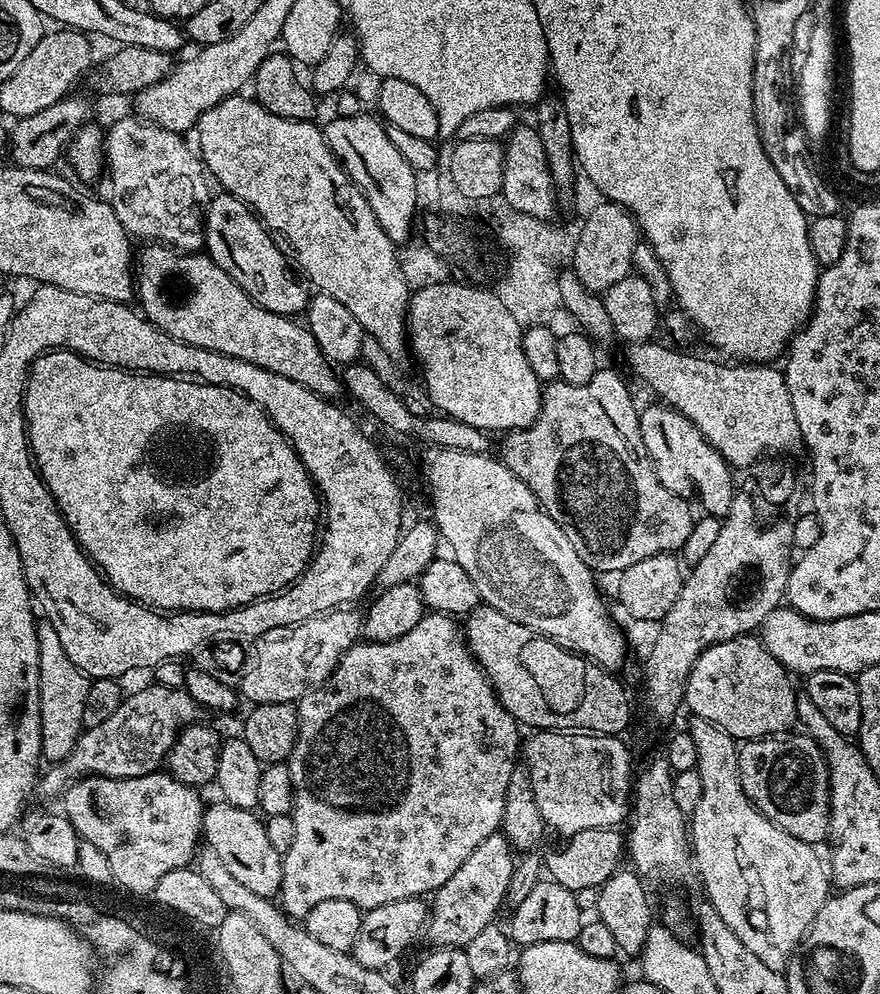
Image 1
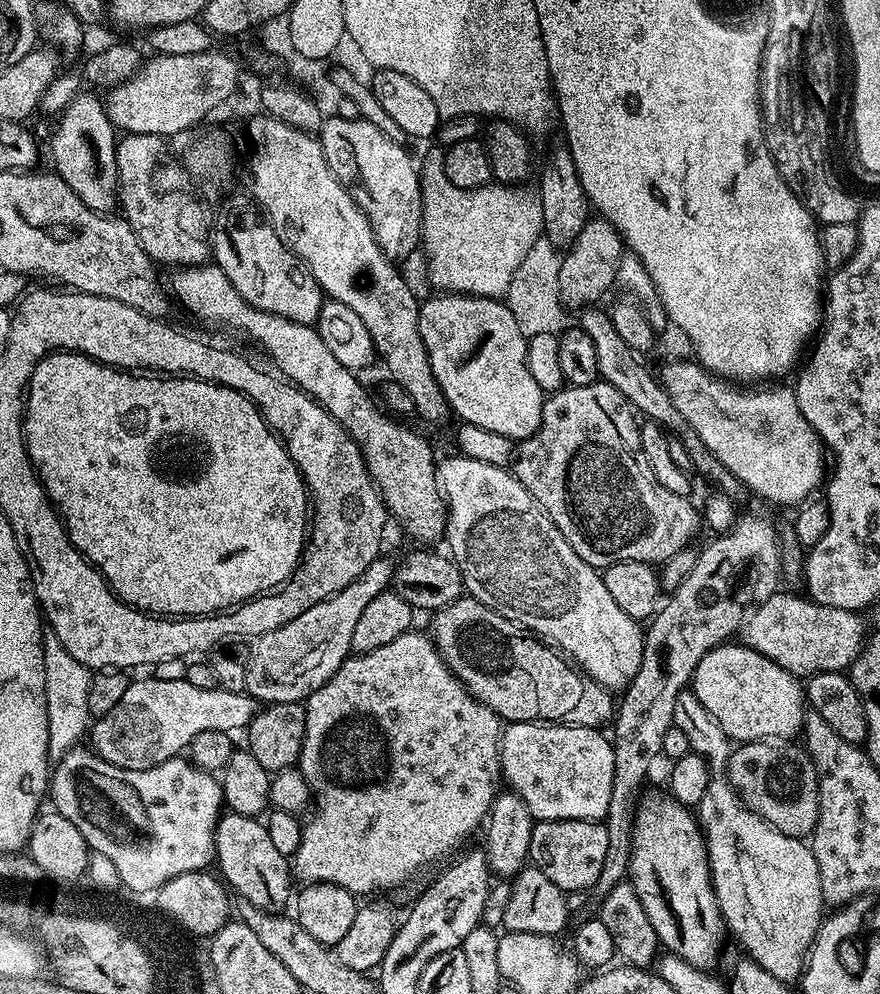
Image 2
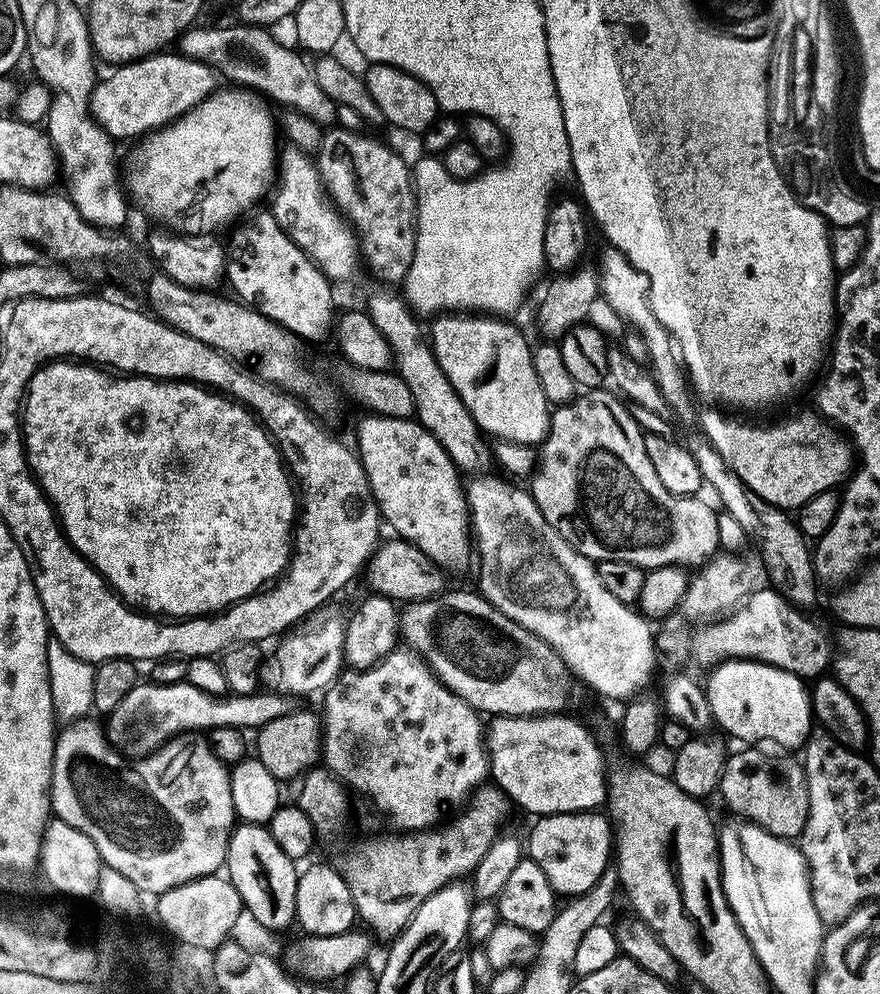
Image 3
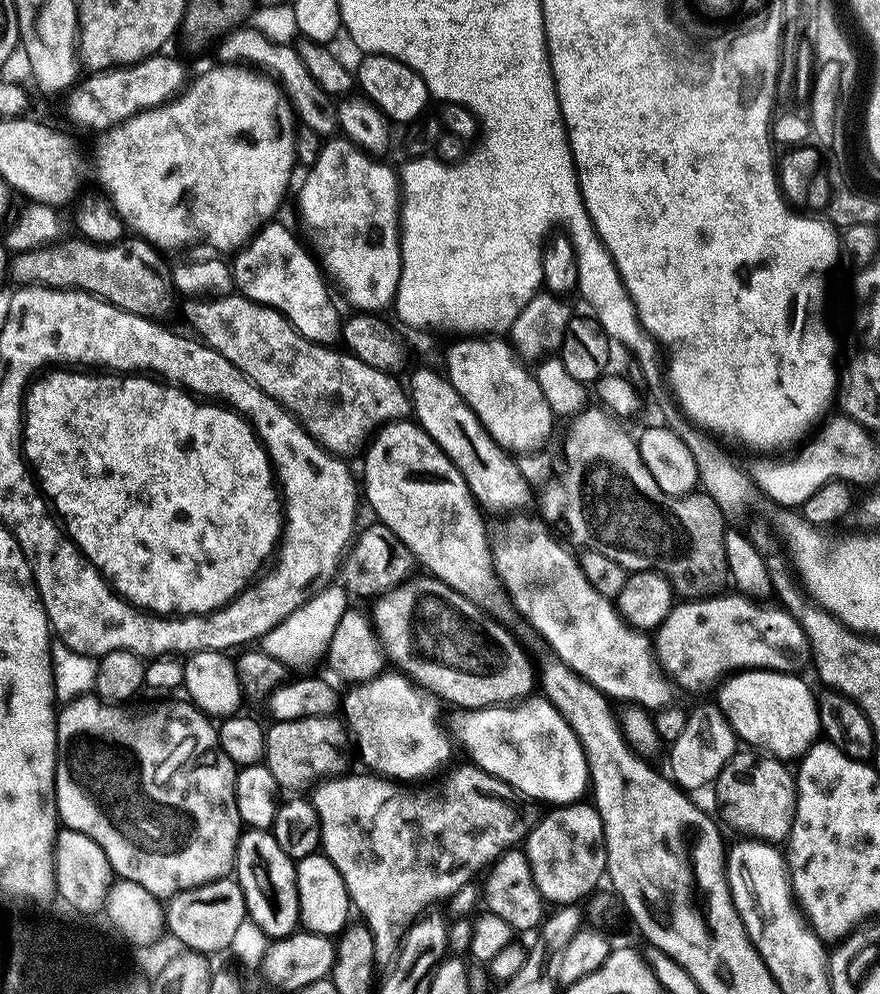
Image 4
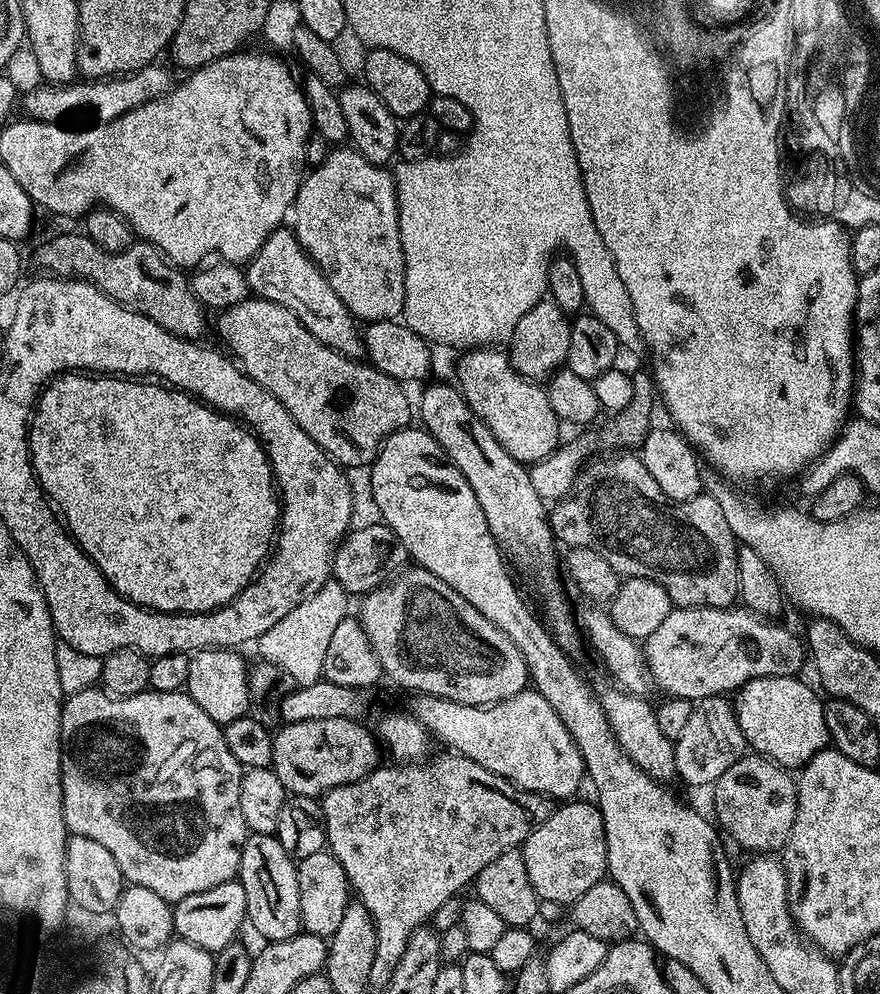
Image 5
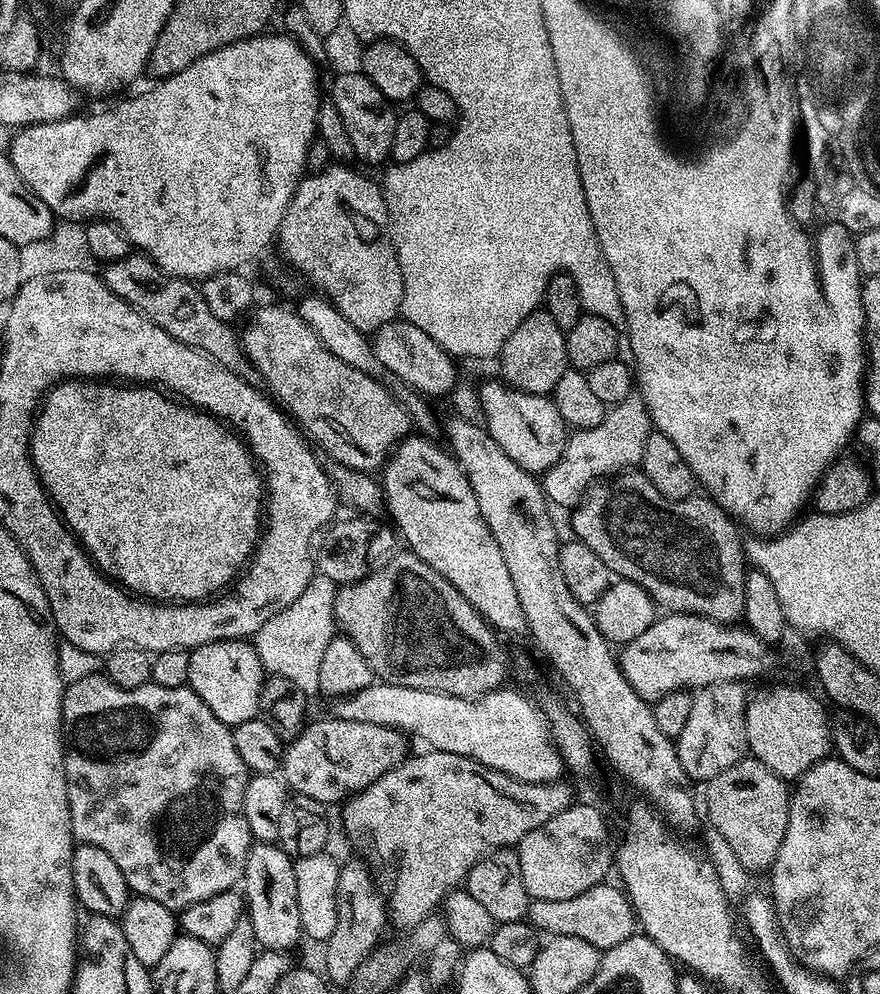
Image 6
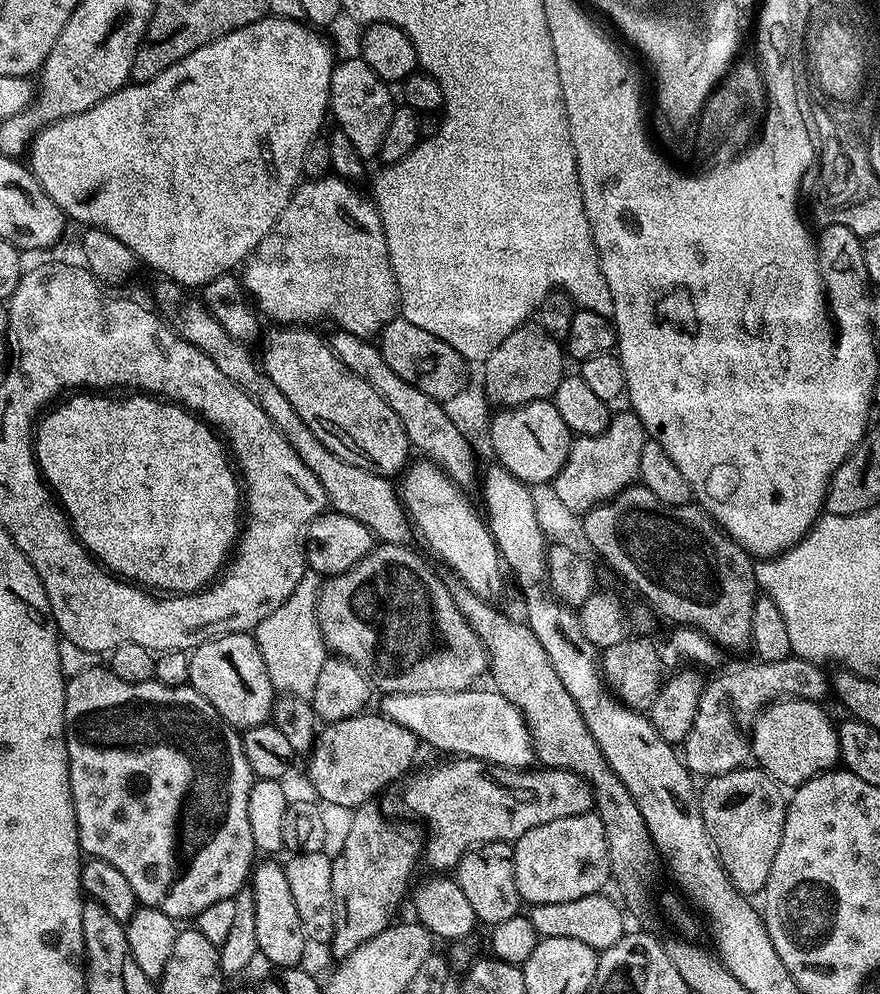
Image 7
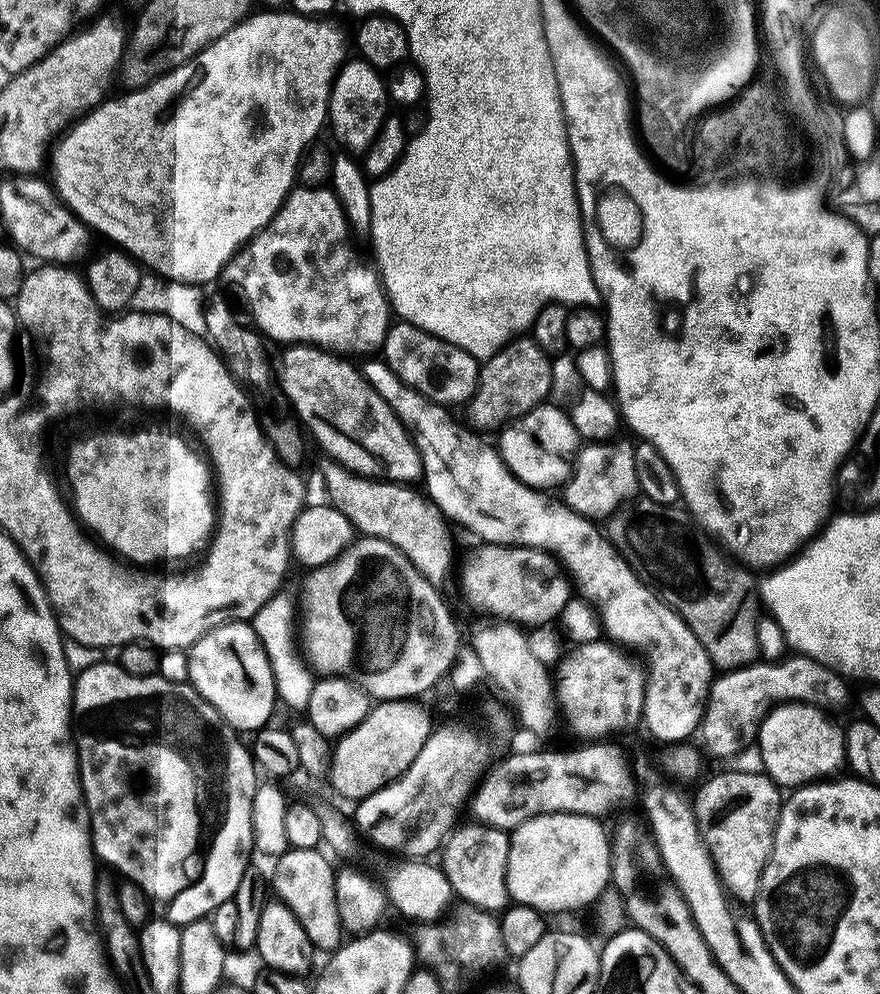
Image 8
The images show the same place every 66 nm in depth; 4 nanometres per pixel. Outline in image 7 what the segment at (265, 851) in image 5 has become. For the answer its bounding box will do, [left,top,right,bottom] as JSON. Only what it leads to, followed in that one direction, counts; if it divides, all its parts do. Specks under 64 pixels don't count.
[250,858,306,966]

